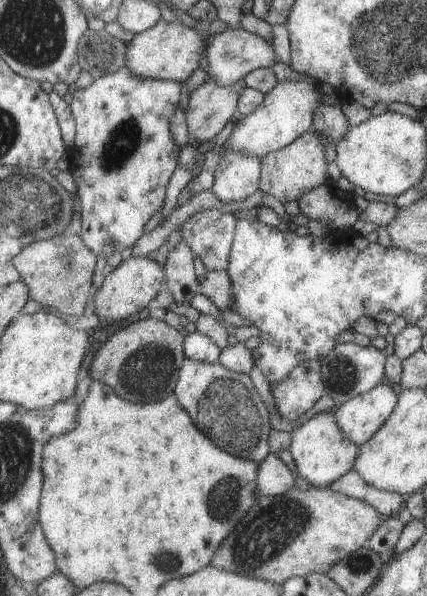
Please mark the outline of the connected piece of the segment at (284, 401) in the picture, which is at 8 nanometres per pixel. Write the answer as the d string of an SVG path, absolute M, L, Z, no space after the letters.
M318 360L300 362L288 376L271 385L269 391L279 417L293 422L325 394L320 366Z

